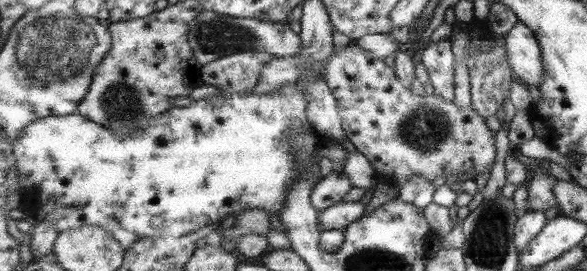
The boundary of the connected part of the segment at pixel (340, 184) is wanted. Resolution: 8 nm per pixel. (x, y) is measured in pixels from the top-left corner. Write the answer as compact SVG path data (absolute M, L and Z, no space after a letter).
M327 171L313 189L312 203L318 210L328 209L340 203L352 191L352 187L344 172Z

